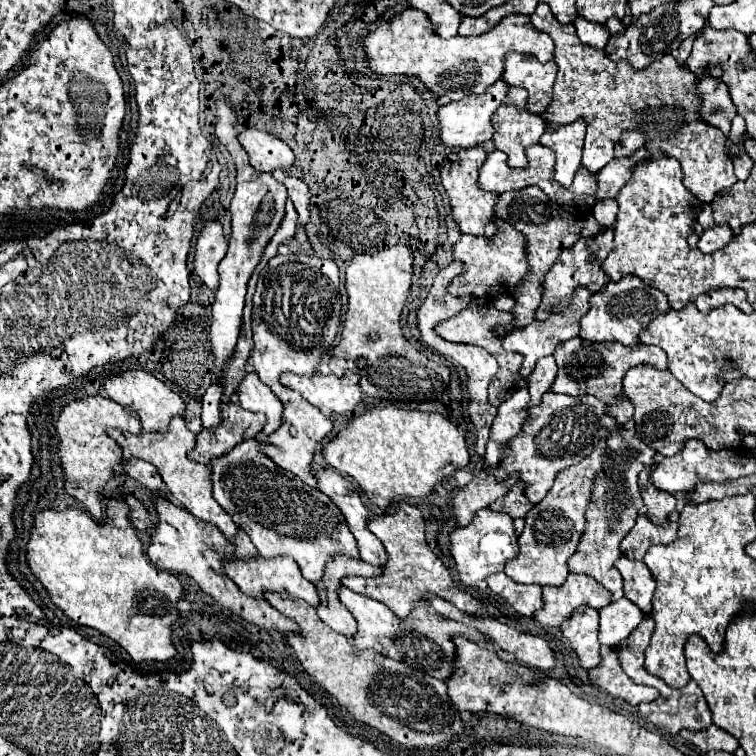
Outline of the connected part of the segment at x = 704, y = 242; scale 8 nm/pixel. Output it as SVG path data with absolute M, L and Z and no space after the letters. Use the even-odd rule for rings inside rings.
M714 224L710 228L706 228L698 240L698 250L702 250L704 254L712 254L714 250L726 246L730 240L734 238L732 230L726 224Z

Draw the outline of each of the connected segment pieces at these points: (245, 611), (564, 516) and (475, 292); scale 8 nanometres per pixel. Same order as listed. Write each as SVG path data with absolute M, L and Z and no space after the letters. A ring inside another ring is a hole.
M154 498L154 508L158 512L158 524L156 524L156 530L152 534L152 542L148 544L146 554L150 556L150 560L158 568L190 576L218 604L222 604L224 608L232 610L240 618L244 618L244 620L248 620L248 622L252 622L260 628L268 628L268 630L272 628L272 630L278 630L278 632L286 632L286 630L296 630L298 632L298 624L294 624L294 620L282 616L266 600L246 596L222 572L224 558L252 558L252 556L258 556L258 550L254 548L254 544L250 542L250 538L246 536L246 532L242 528L238 528L238 534L234 536L234 542L230 542L230 540L226 540L226 536L214 524L194 518L186 508L182 508L174 502L168 502L164 498Z
M602 440L590 456L586 456L582 462L558 472L552 490L546 494L546 498L536 504L526 514L526 526L524 532L518 538L520 552L514 560L510 560L504 568L504 572L520 584L538 584L538 586L560 586L564 584L568 576L566 560L576 552L580 536L586 526L584 510L590 500L590 484L594 476L598 474L598 468L602 468L602 452L606 450L606 442Z
M500 220L500 224L496 226L498 232L492 238L462 234L460 240L452 246L452 260L462 262L462 272L448 284L448 294L490 298L494 294L504 294L506 290L512 292L518 280L522 280L522 276L526 274L526 254L522 234L510 228L506 220Z

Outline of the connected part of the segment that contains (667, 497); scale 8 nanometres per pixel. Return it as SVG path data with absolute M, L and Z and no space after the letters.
M640 484L640 492L646 504L646 516L650 516L656 526L664 524L676 510L676 498L672 494L656 490L652 484Z

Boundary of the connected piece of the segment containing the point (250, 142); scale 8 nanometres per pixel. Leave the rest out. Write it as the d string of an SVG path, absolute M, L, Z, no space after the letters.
M244 128L238 134L238 142L248 152L250 164L258 172L272 172L274 168L288 170L294 162L294 154L280 138L276 138L270 132L256 130L256 128Z

